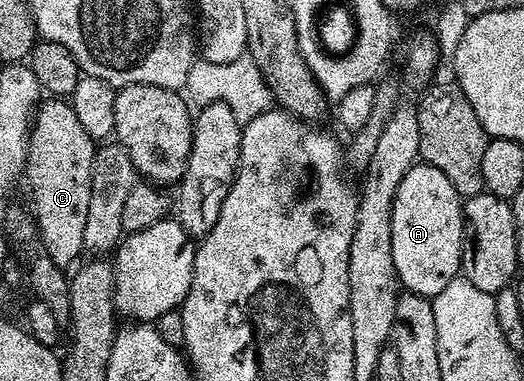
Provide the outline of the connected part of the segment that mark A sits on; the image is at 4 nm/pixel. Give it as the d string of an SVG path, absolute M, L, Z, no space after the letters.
M418 161L404 173L392 205L392 265L396 265L399 284L411 295L433 297L440 294L453 279L459 278L464 252L464 200L452 189L448 177L432 165Z

